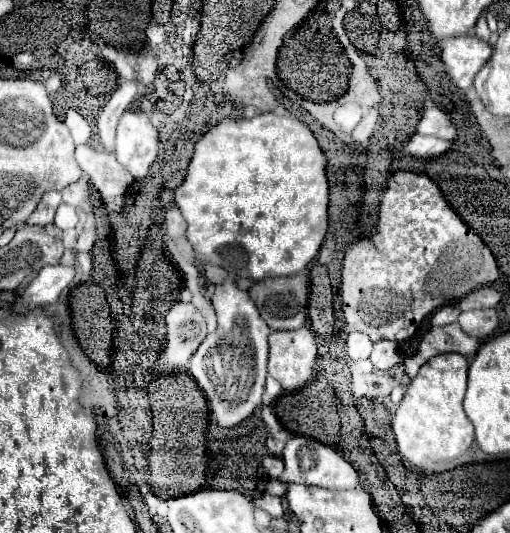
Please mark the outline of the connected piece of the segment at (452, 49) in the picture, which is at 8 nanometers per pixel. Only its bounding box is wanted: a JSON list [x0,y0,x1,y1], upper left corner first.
[439,35,491,91]

